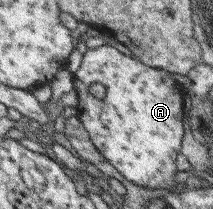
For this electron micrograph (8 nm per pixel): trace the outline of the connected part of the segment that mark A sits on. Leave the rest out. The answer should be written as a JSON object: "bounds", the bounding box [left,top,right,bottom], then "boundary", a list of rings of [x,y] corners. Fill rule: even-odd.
{"bounds":[72,44,183,188],"boundary":[[[103,44],[97,48],[87,48],[81,57],[77,70],[72,73],[73,87],[77,94],[77,116],[82,125],[94,138],[96,151],[103,156],[127,181],[149,188],[177,187],[174,181],[175,155],[183,136],[182,119],[183,92],[179,82],[172,78],[169,71],[143,64],[135,57],[120,53],[117,49]],[[91,83],[100,83],[105,87],[105,97],[97,99],[88,92]]]}

